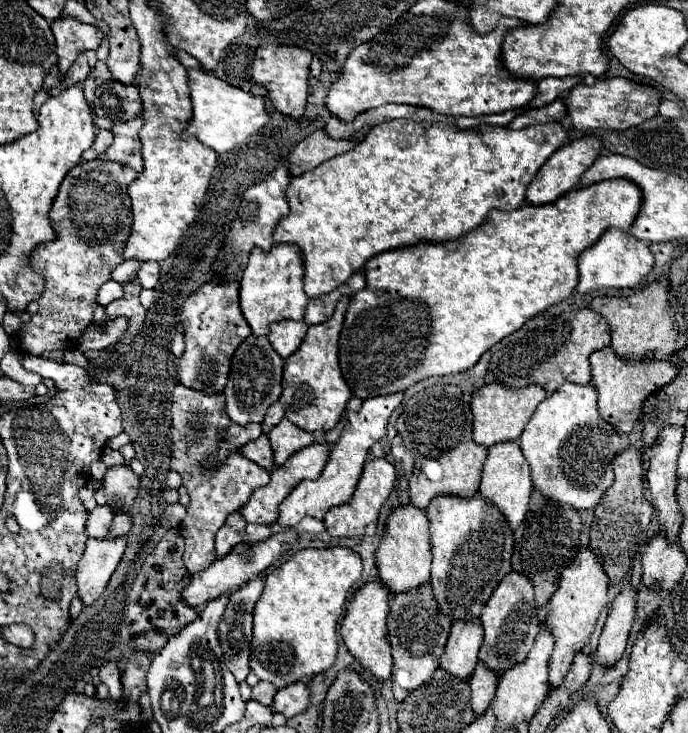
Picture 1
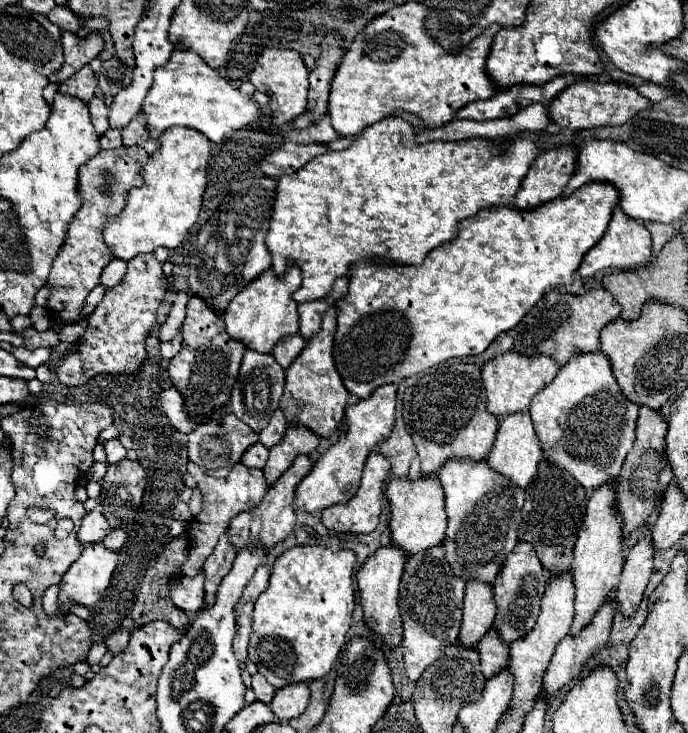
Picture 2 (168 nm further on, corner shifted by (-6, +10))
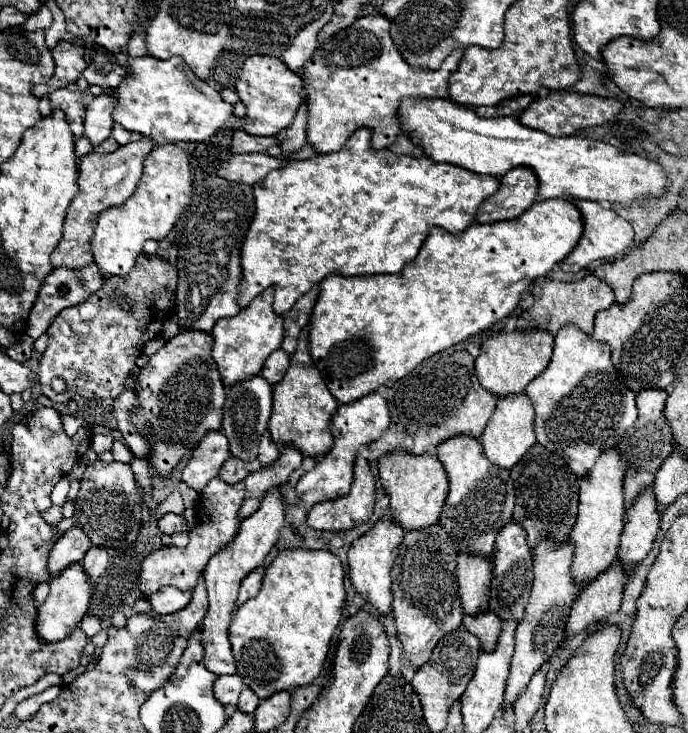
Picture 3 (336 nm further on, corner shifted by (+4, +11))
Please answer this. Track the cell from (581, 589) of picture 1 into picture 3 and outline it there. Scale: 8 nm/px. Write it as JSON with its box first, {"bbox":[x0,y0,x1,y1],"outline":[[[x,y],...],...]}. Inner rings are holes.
{"bbox":[571,448,625,588],"outline":[[[609,448],[597,458],[597,464],[581,478],[579,484],[579,514],[577,522],[571,530],[571,542],[575,544],[573,558],[573,576],[577,578],[577,586],[583,588],[595,576],[599,576],[613,560],[617,560],[619,536],[623,532],[625,520],[625,498],[623,498],[623,476],[625,462],[619,458],[619,448]]]}

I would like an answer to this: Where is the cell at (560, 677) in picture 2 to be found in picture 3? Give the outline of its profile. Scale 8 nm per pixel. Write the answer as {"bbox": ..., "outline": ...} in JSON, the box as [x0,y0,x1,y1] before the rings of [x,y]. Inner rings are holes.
{"bbox":[565,562,631,636],"outline":[[[613,562],[609,570],[593,578],[577,596],[567,620],[565,634],[575,636],[589,630],[593,624],[605,620],[611,612],[617,612],[621,606],[621,596],[631,572],[625,572],[619,562]]]}

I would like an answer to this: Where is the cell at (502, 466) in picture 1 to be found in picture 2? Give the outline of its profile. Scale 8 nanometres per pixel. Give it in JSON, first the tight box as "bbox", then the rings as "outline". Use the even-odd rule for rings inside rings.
{"bbox":[487,413,543,489],"outline":[[[515,413],[515,415],[503,419],[501,425],[499,425],[499,431],[497,431],[495,445],[493,445],[493,449],[489,453],[489,459],[487,459],[491,469],[495,469],[497,473],[507,477],[511,483],[525,489],[533,481],[537,465],[539,465],[541,459],[543,459],[541,445],[539,445],[539,439],[535,435],[529,413]]]}

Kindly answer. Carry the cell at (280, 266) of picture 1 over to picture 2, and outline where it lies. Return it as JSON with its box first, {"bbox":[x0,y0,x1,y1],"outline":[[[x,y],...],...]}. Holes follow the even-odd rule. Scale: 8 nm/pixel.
{"bbox":[225,265,301,353],"outline":[[[289,265],[289,269],[285,269],[281,277],[273,269],[263,271],[255,281],[245,285],[227,307],[225,313],[227,333],[259,353],[271,351],[281,337],[299,331],[297,301],[293,299],[293,293],[299,289],[299,285],[301,285],[301,269],[297,265]]]}

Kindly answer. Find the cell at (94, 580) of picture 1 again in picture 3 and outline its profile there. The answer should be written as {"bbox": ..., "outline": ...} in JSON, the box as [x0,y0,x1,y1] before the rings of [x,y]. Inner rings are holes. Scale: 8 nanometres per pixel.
{"bbox":[37,564,91,642],"outline":[[[71,564],[51,582],[49,596],[37,608],[37,634],[41,636],[41,640],[57,642],[57,640],[63,640],[65,636],[69,636],[69,632],[73,632],[73,628],[77,628],[81,618],[87,614],[89,600],[91,600],[89,578],[85,576],[81,564]]]}

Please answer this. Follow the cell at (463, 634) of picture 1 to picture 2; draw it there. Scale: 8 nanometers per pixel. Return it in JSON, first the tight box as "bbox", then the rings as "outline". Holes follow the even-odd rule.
{"bbox":[459,581,495,647],"outline":[[[469,581],[465,589],[459,643],[475,647],[479,639],[493,627],[493,621],[495,621],[495,599],[491,585],[485,585],[481,581]]]}

